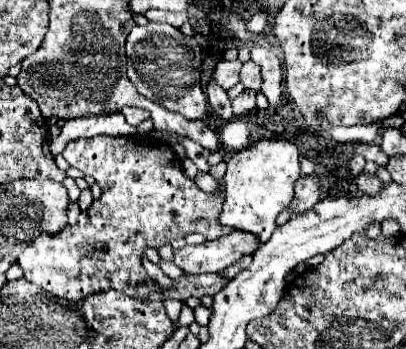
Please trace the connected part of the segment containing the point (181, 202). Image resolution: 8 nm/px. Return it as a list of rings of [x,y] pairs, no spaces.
[[[95,135],[71,141],[63,157],[71,167],[93,177],[103,193],[89,209],[81,211],[75,225],[67,225],[53,237],[39,235],[19,255],[25,279],[55,297],[81,301],[107,287],[137,297],[135,285],[149,281],[141,265],[141,255],[147,247],[157,249],[159,245],[171,243],[171,239],[195,231],[205,233],[207,239],[217,239],[233,231],[231,227],[219,225],[223,187],[219,187],[217,195],[201,191],[183,173],[175,151],[153,137]]]

